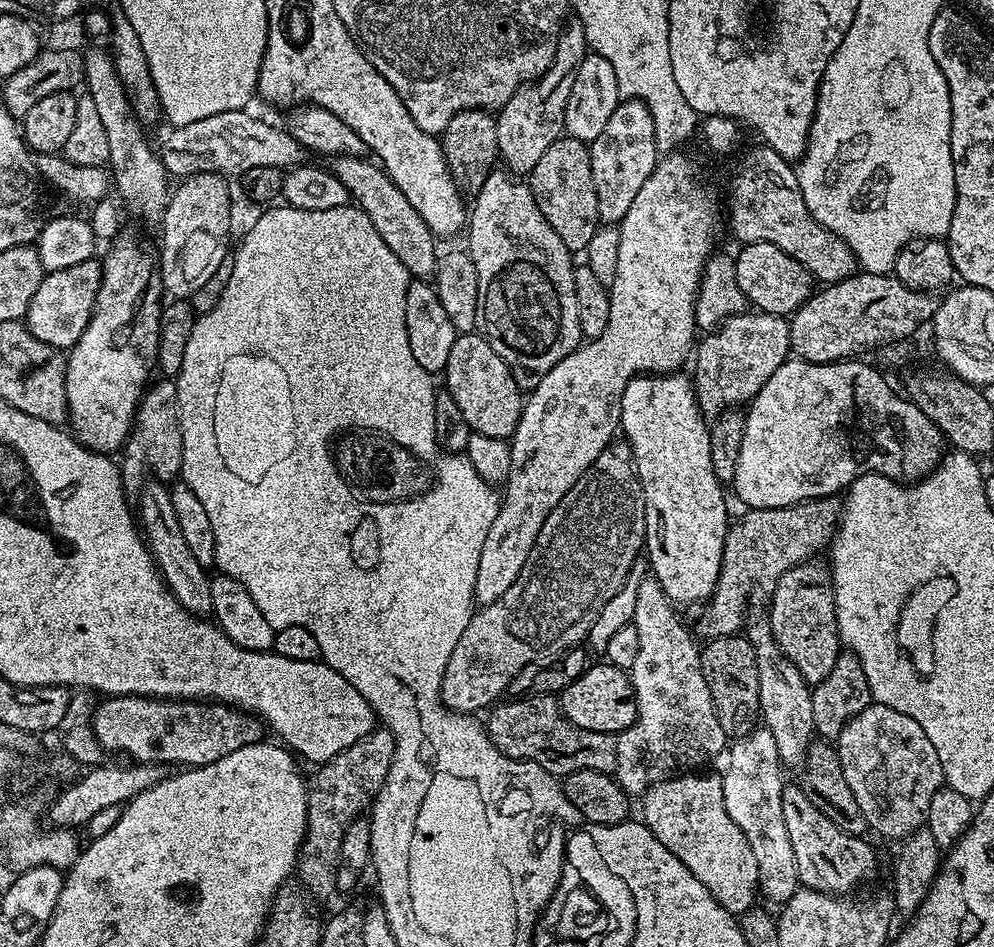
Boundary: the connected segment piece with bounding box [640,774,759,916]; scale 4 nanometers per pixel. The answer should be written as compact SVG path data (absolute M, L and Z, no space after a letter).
M680 774L647 789L641 797L642 822L729 913L739 916L758 898L758 862L754 850L726 810L723 779Z

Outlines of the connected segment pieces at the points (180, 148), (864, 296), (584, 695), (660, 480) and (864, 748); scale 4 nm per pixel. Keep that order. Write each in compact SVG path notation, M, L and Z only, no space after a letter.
M230 110L190 122L190 126L172 128L164 152L162 148L165 169L176 178L193 176L196 172L219 172L225 178L240 178L246 170L255 170L257 166L291 170L305 163L306 149L287 130L275 128L250 113Z
M861 271L837 284L821 287L791 317L791 351L810 363L830 364L859 357L859 352L879 349L893 341L907 341L920 327L927 325L936 315L941 297L934 292L919 292L906 286L894 274L874 274Z
M607 662L593 663L570 686L558 694L560 713L574 726L582 730L598 730L619 734L636 720L636 697L632 690L629 673L625 669Z
M637 374L633 380L628 381L626 390L622 394L622 410L620 411L620 428L625 432L626 442L632 448L632 463L636 466L636 476L640 479L640 485L644 491L644 509L646 510L646 530L644 531L644 546L646 560L651 575L655 576L662 590L672 599L677 606L683 604L703 605L709 601L715 592L716 583L719 580L719 572L722 570L724 552L724 539L729 530L730 518L728 518L728 504L724 501L725 485L721 484L718 474L714 474L714 462L710 462L710 424L705 415L700 411L699 402L696 400L696 391L693 381L684 374Z
M873 702L866 706L866 710L862 710L862 714L848 719L844 729L836 737L834 747L842 762L842 774L846 774L846 782L858 801L858 810L862 810L873 833L876 831L888 840L900 842L905 836L925 827L930 802L945 787L944 771L930 738L926 738L922 726L918 726L914 718L909 718L898 710L890 710L890 706Z

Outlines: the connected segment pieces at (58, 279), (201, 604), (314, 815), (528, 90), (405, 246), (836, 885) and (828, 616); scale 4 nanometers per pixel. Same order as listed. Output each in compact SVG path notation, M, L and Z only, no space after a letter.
M96 258L78 262L78 266L69 266L66 270L47 273L38 286L38 294L34 294L28 307L26 323L30 334L46 342L48 346L71 350L78 338L82 338L82 332L90 322L103 273L101 261Z
M152 482L143 489L140 498L138 520L142 525L142 536L165 584L187 612L193 612L201 618L207 617L212 611L210 576L209 573L204 573L207 572L205 565L200 564L198 558L194 558L190 545L182 535L182 526L178 526L178 514L174 514L171 491L163 483Z
M377 727L366 738L354 742L342 750L333 760L319 765L307 781L308 786L308 832L304 835L304 845L300 848L300 859L294 869L299 883L317 901L328 900L337 895L336 871L340 865L342 837L350 822L361 819L360 812L375 800L380 788L390 774L390 762L394 762L396 736L387 727Z
M579 22L565 23L556 41L552 65L518 89L514 98L495 113L499 159L507 171L513 174L532 173L534 166L538 166L538 158L550 150L555 140L565 135L566 102L570 98L570 86L574 86L574 74L585 55L584 27Z
M336 156L331 159L330 170L346 186L353 201L363 210L378 230L386 246L406 266L415 279L431 279L439 260L436 252L437 237L427 226L423 211L406 196L397 181L389 178L381 165L361 156Z
M785 783L782 790L782 819L794 846L794 859L798 861L801 885L816 892L852 894L859 884L876 876L876 852L864 836L851 836L838 830L832 817L822 814L799 783Z
M806 561L782 574L773 585L772 606L768 608L777 646L812 686L829 676L842 654L831 571L825 563L822 565L816 561Z

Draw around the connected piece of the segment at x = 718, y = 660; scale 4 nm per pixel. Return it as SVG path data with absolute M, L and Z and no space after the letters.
M744 634L735 636L713 636L703 645L700 661L710 686L710 696L718 722L722 722L725 737L739 738L757 727L761 715L759 706L758 659L754 646Z

